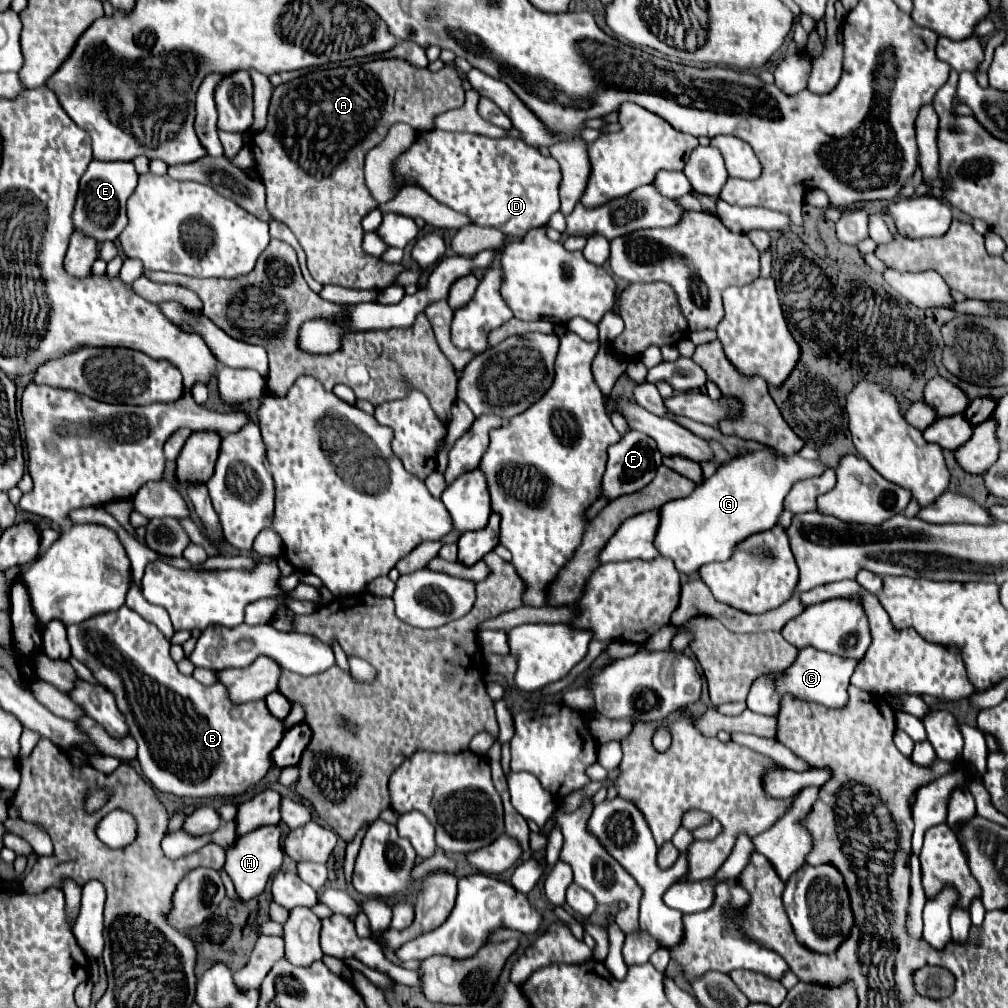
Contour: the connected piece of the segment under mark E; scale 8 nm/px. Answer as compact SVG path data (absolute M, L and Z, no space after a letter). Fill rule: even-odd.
M92 160L80 180L80 192L78 192L76 210L74 210L74 226L84 230L86 234L92 234L98 242L116 240L118 234L128 224L126 200L134 194L136 184L138 184L138 174L132 162Z

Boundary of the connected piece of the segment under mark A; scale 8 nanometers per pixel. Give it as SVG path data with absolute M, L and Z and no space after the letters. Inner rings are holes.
M372 60L350 68L314 70L274 88L268 112L268 126L252 136L256 172L266 186L268 212L276 220L284 222L290 230L294 230L294 236L308 256L310 274L317 282L322 285L338 284L346 288L382 288L390 286L396 276L406 270L404 264L388 264L382 258L370 256L362 250L362 218L378 206L364 182L364 156L386 138L392 124L404 122L410 124L414 130L430 132L434 130L436 116L444 114L446 110L460 108L462 104L462 78L454 66L444 66L440 72L430 72L416 70L404 60ZM316 80L320 80L320 90L316 86ZM316 100L320 102L320 114L318 118L310 118L308 110L310 104L314 104ZM312 120L318 120L316 128L310 128Z

